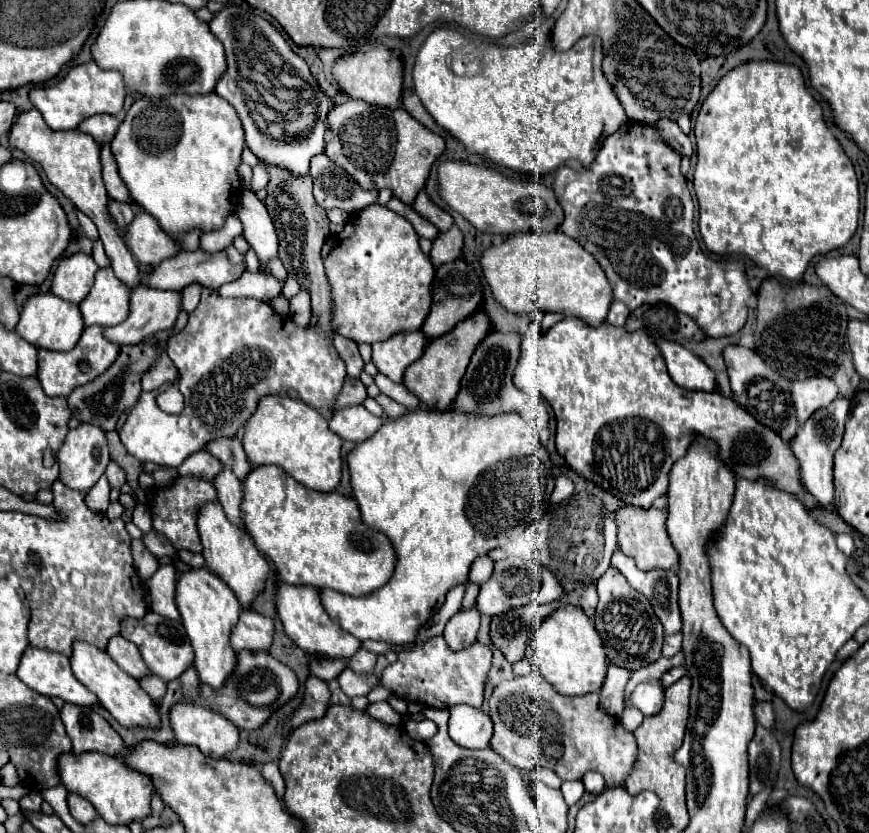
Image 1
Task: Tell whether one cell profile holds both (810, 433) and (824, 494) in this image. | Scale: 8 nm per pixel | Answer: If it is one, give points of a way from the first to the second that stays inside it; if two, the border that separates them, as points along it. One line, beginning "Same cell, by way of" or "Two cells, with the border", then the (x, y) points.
Same cell, by way of (819, 489)

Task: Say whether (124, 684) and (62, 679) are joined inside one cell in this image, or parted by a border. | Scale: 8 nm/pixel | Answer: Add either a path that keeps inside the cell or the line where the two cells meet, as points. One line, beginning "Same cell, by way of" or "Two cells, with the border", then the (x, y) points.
Two cells, with the border (69, 658), (74, 677), (84, 687), (87, 687), (92, 693), (96, 694), (98, 703)

